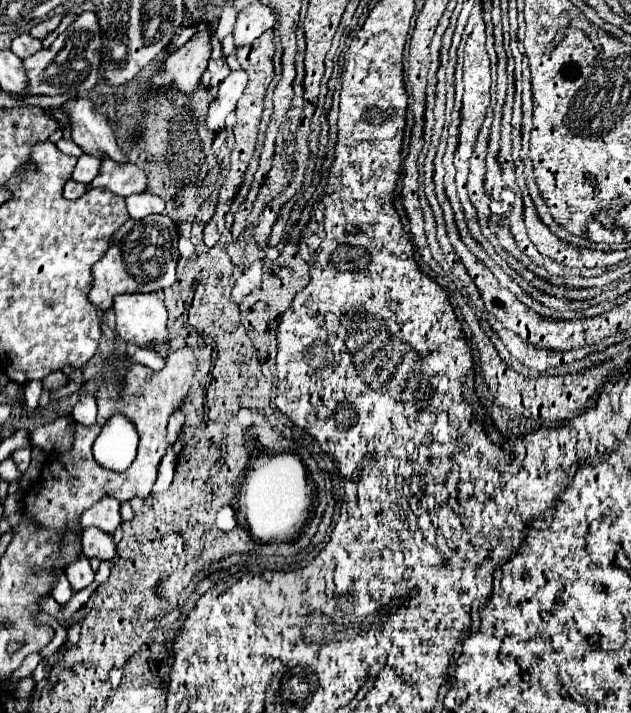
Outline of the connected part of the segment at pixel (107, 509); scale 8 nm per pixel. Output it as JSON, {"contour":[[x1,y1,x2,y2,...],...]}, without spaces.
{"contour":[[101,498,91,508,87,508,80,517,80,525,83,529,87,526,97,526,105,532,113,532,121,522,119,514,119,502,115,498]]}

